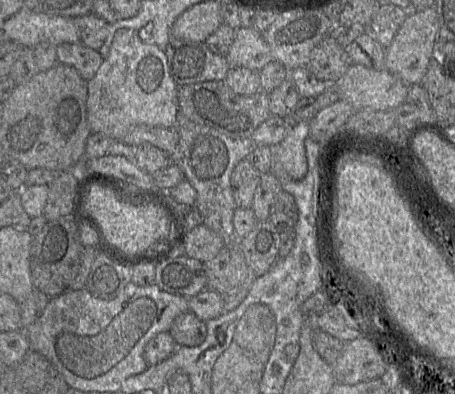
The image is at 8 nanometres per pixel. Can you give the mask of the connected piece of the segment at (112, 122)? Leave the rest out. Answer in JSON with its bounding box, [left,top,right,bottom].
[87,29,178,141]

